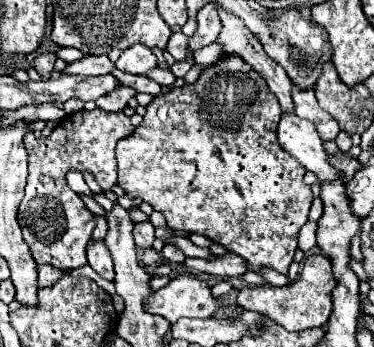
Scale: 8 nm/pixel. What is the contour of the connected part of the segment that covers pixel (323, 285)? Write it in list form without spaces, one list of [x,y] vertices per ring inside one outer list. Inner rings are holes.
[[[310,255],[304,261],[304,267],[300,271],[300,277],[284,287],[270,287],[270,285],[260,285],[260,287],[244,287],[238,291],[236,303],[242,309],[258,311],[278,325],[282,325],[288,331],[304,331],[310,327],[324,327],[330,311],[332,311],[332,289],[336,281],[332,277],[332,267],[330,259],[324,255]]]

